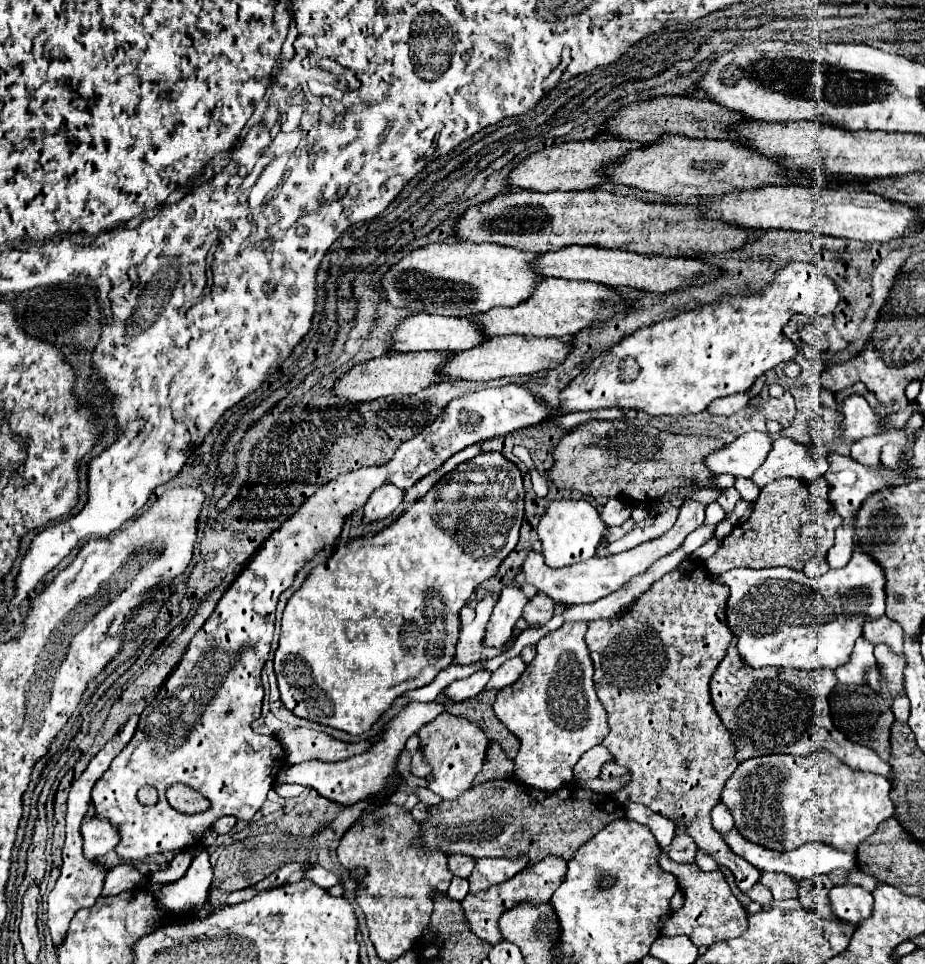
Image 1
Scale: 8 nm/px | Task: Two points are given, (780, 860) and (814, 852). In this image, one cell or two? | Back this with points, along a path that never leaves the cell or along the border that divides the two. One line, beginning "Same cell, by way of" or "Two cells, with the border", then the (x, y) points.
Same cell, by way of (789, 867)

